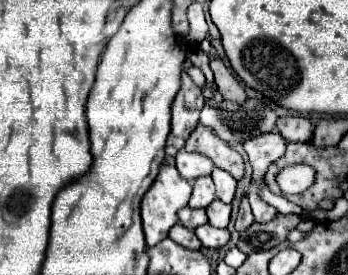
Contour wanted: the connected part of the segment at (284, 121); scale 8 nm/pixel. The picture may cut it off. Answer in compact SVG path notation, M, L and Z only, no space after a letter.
M282 116L278 118L276 128L288 142L310 142L314 136L314 126L304 116Z

